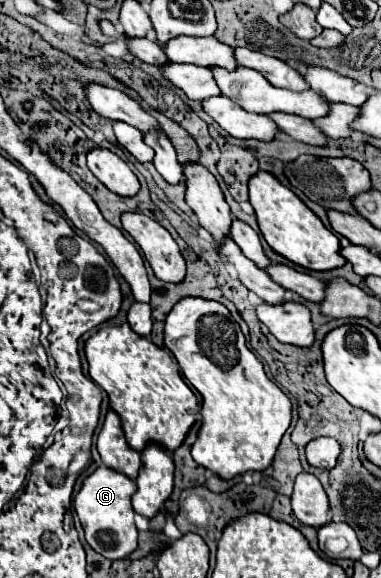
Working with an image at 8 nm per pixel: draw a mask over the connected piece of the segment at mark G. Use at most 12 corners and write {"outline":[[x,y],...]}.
{"outline":[[106,466],[84,480],[74,510],[108,560],[136,550],[134,480]]}

